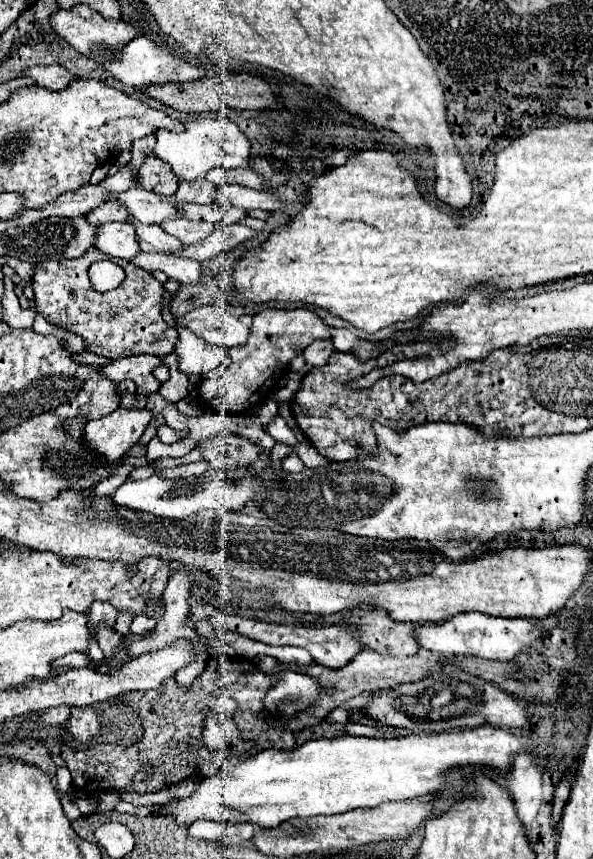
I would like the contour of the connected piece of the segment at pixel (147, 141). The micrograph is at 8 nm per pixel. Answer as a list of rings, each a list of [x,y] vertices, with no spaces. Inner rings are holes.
[[[151,135],[141,137],[139,141],[135,141],[131,163],[133,165],[139,165],[139,161],[143,161],[143,157],[147,157],[147,155],[153,153],[153,147],[155,147],[155,137],[151,137]]]

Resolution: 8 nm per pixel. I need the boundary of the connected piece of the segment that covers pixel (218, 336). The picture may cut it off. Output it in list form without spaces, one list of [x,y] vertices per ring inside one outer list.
[[[203,305],[179,317],[177,327],[185,327],[207,343],[219,347],[243,345],[249,333],[249,327],[243,321],[239,321],[235,315],[229,315],[227,311],[217,311],[215,305]]]

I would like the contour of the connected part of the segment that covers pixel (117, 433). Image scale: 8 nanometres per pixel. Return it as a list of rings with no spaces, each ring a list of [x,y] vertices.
[[[119,407],[107,417],[89,421],[83,441],[87,443],[87,449],[97,453],[97,457],[105,457],[107,463],[113,465],[139,441],[151,417],[153,415],[147,409],[127,411]]]

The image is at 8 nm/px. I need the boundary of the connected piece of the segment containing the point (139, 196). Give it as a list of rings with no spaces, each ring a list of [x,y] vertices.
[[[127,189],[127,191],[117,191],[117,193],[107,193],[105,195],[109,203],[119,203],[129,209],[129,213],[143,223],[161,223],[167,217],[179,217],[175,213],[175,203],[163,197],[155,197],[155,193],[145,193],[145,189]]]

